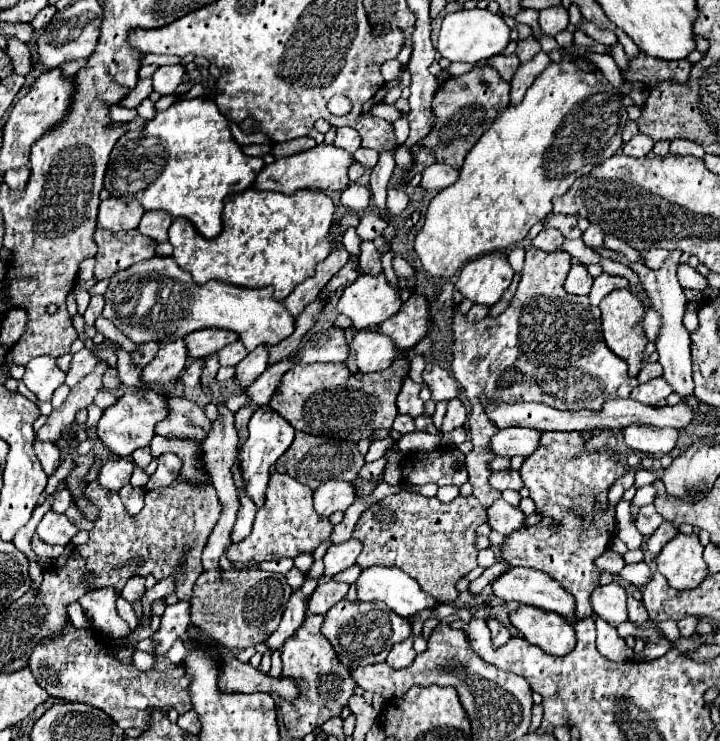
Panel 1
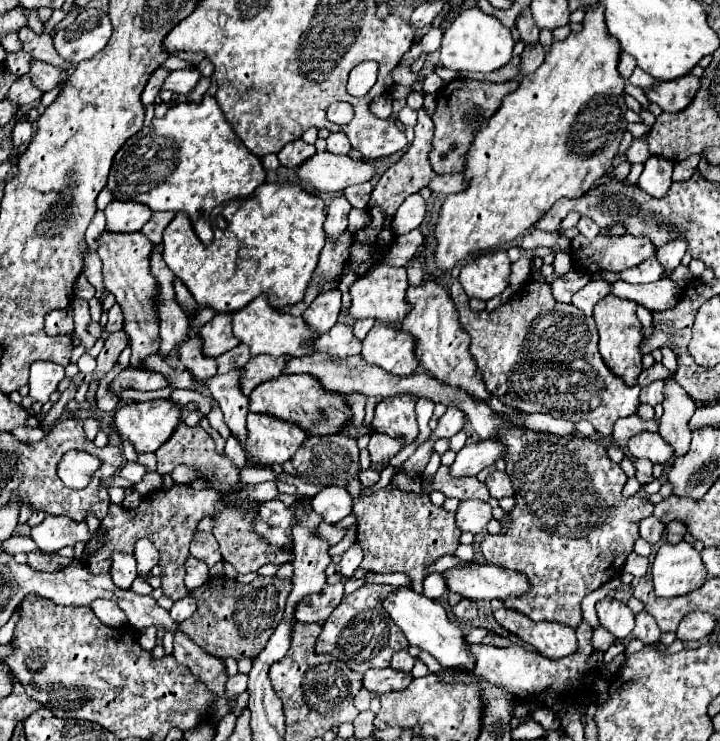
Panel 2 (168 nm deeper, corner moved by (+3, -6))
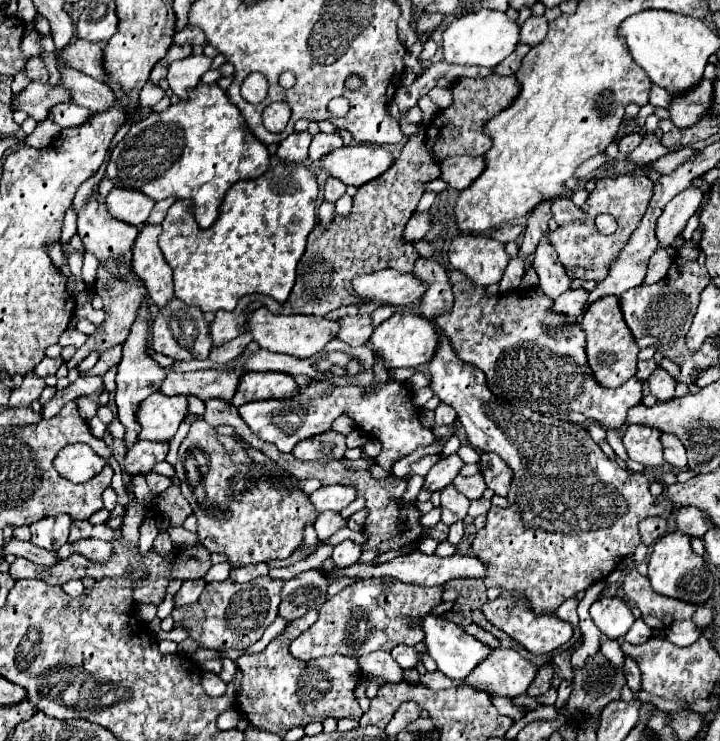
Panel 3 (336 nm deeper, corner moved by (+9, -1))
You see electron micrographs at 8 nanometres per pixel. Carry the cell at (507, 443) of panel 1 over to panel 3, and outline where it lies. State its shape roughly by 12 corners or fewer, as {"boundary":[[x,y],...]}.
{"boundary":[[442,458],[426,474],[422,488],[434,492],[448,486],[462,460]]}

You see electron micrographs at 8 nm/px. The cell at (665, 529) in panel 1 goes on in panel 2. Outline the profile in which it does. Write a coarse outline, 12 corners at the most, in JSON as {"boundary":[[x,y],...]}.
{"boundary":[[680,521],[666,525],[666,541],[682,541],[686,527]]}

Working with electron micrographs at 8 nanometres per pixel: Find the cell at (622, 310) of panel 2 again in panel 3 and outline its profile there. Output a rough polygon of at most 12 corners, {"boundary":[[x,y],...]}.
{"boundary":[[616,296],[580,322],[592,376],[604,388],[636,374],[640,348]]}

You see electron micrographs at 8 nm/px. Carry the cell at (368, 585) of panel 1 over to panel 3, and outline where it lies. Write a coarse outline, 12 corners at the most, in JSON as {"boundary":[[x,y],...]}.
{"boundary":[[422,618],[424,644],[454,680],[488,658],[488,646],[454,622]]}

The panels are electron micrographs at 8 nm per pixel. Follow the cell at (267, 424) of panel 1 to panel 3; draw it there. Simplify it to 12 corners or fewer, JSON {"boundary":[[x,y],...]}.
{"boundary":[[374,356],[372,392],[312,380],[238,408],[280,452],[350,416],[382,442],[376,464],[436,438],[408,388]]}

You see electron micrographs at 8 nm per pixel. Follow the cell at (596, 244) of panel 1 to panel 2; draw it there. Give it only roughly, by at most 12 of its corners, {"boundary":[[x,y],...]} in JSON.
{"boundary":[[582,217],[576,227],[586,239],[600,233],[592,219]]}

